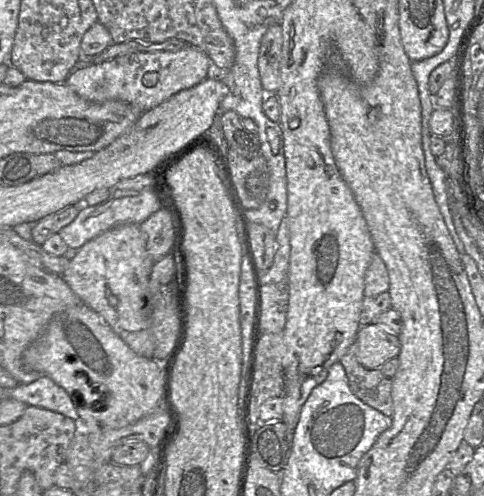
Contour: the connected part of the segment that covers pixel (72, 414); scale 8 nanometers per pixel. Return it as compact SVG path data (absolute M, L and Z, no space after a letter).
M42 376L29 384L18 383L10 391L10 398L63 414L80 424L75 404L67 391L50 377Z

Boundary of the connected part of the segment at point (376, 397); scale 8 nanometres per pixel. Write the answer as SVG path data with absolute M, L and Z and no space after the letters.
M355 341L340 358L349 387L364 403L386 416L393 414L392 383L399 366L399 359L390 359L375 369L366 369L357 360Z

